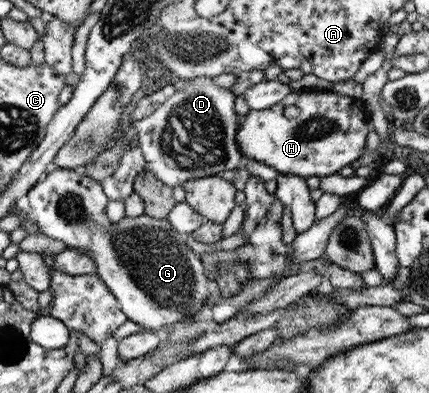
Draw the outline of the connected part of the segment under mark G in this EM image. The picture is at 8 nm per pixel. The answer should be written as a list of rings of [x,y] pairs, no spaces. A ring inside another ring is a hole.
[[[51,167],[27,192],[27,216],[37,226],[38,232],[53,240],[60,240],[66,248],[76,248],[86,252],[94,262],[94,272],[109,289],[117,301],[118,307],[127,319],[147,331],[159,331],[163,326],[179,324],[176,322],[208,320],[212,305],[207,305],[206,298],[214,292],[207,280],[206,266],[200,257],[186,245],[186,234],[171,228],[166,219],[155,220],[145,215],[133,218],[123,217],[114,224],[105,215],[108,199],[100,188],[100,183],[85,176],[82,171]]]

